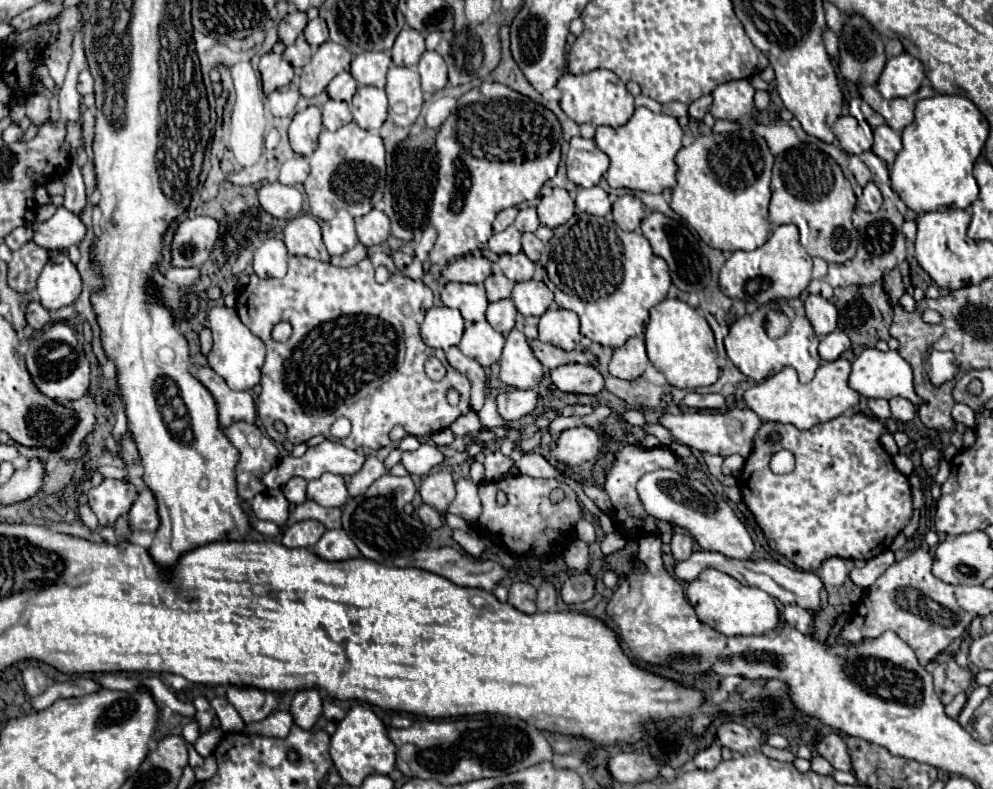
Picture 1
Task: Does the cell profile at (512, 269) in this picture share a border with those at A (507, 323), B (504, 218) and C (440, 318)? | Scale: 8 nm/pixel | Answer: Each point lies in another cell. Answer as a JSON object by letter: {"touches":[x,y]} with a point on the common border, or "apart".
{"A":"apart","B":"apart","C":"apart"}

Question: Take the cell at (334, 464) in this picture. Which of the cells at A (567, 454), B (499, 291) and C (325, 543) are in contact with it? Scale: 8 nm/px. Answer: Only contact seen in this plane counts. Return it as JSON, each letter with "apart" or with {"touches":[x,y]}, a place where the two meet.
{"A":"apart","B":"apart","C":"apart"}

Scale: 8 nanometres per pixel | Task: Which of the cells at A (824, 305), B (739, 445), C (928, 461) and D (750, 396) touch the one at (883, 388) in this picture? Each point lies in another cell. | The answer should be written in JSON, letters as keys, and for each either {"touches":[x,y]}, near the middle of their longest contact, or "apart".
{"A":"apart","B":"apart","C":"apart","D":{"touches":[849,385]}}

